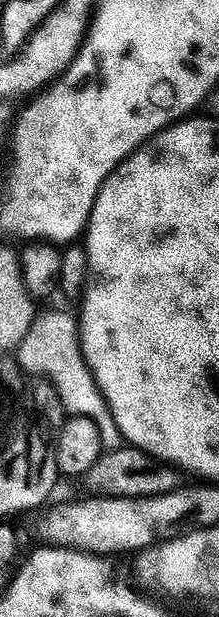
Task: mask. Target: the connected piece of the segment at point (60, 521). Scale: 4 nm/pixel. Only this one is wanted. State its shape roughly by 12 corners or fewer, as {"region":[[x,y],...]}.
{"region":[[193,486],[89,496],[35,524],[41,542],[93,556],[141,552],[188,521]]}

